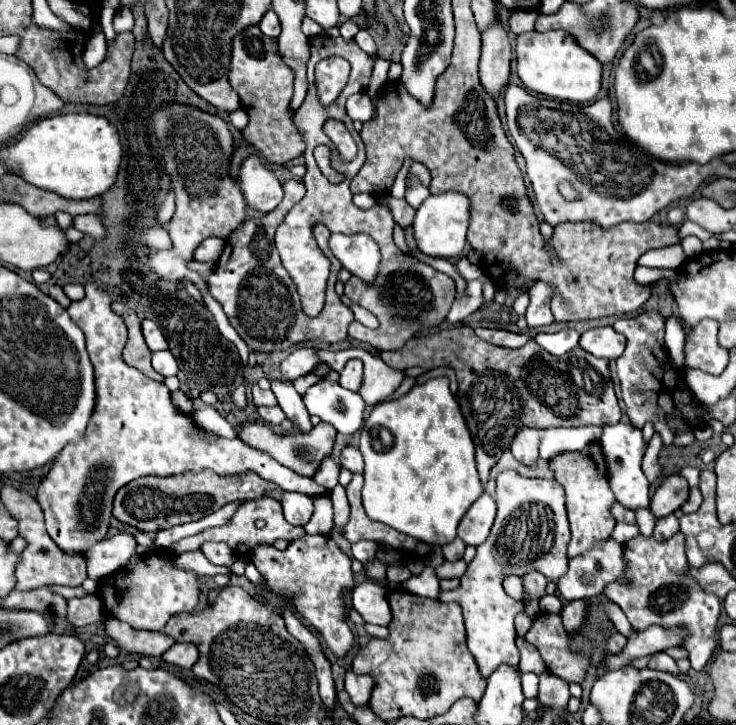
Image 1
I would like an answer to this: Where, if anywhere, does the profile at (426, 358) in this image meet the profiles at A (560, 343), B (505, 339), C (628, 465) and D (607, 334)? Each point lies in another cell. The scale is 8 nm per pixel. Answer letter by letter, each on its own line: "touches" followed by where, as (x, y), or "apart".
A: touches (550, 352)
B: touches (498, 345)
C: touches (610, 423)
D: touches (592, 353)

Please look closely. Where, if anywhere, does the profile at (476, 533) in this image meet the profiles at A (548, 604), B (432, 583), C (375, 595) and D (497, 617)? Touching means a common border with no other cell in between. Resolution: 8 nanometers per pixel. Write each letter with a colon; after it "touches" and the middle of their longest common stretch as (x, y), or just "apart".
A: apart
B: apart
C: apart
D: touches (492, 524)

